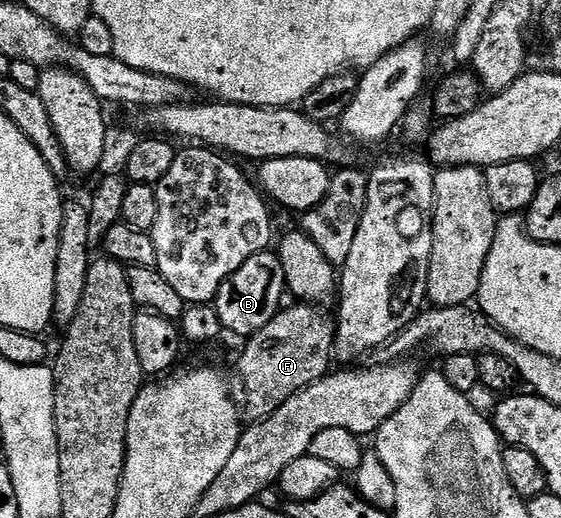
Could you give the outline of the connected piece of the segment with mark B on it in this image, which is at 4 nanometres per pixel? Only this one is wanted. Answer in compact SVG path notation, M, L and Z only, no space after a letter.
M263 252L252 256L218 289L216 305L220 312L223 331L245 340L264 324L271 322L283 309L282 297L287 297L286 272L277 253Z

